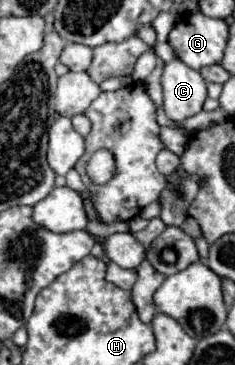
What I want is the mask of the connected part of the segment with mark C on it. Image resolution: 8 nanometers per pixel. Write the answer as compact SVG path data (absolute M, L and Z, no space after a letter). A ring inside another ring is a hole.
M177 58L165 62L161 86L163 108L171 120L179 122L201 112L203 102L207 98L207 88L203 76L197 70L189 68Z

